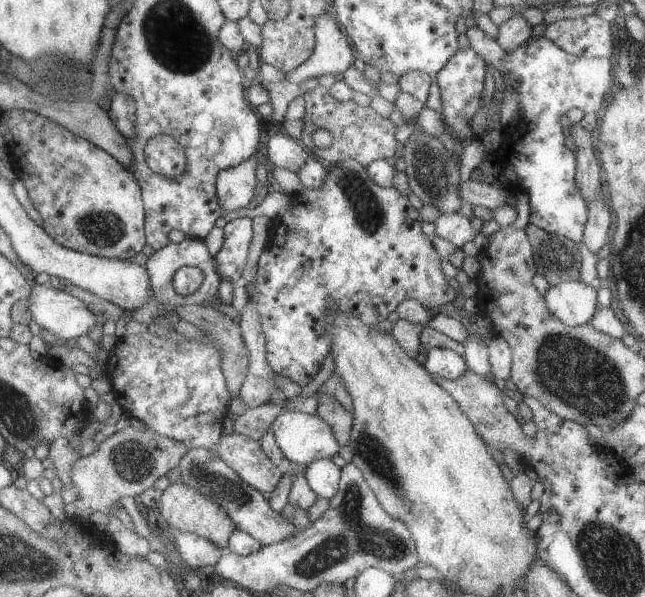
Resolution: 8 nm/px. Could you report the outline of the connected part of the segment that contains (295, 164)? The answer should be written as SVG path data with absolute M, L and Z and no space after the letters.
M286 132L275 134L270 138L266 162L292 172L299 172L307 164L310 156L301 141L291 138Z

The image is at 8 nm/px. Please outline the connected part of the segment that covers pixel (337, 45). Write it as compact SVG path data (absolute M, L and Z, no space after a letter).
M333 12L323 14L315 20L316 50L313 56L295 71L288 74L287 80L302 85L310 78L322 75L345 73L353 67L355 50L349 36L339 26Z

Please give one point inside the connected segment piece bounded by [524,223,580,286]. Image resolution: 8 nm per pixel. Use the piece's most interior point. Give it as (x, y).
(555, 254)

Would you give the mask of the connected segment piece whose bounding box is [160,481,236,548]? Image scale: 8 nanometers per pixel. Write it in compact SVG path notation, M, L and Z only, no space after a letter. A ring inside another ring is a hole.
M183 481L169 485L164 490L160 512L170 528L197 534L223 548L229 546L233 530L236 529L236 524L231 520L231 516L225 512L225 508L213 502L211 498L203 496L201 492L187 486Z

